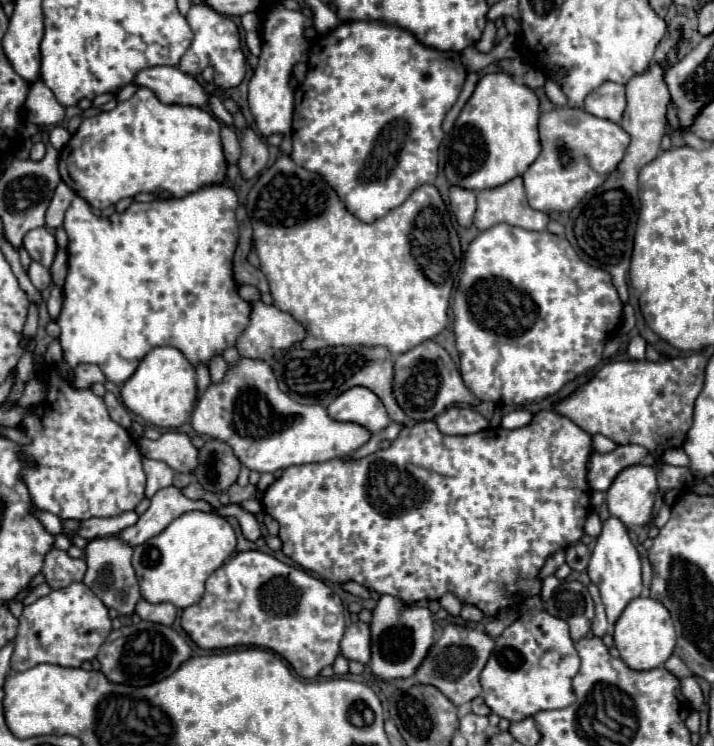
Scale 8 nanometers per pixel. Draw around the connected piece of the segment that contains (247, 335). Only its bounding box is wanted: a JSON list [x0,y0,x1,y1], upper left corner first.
[238,301,306,361]

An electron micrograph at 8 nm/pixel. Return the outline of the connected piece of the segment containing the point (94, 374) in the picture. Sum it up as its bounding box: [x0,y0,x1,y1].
[72,363,106,389]

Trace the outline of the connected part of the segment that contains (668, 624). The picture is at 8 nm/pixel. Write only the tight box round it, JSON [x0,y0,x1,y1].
[614,597,676,671]

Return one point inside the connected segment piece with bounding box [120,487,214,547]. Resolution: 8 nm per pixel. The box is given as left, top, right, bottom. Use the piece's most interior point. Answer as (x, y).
(167, 504)

